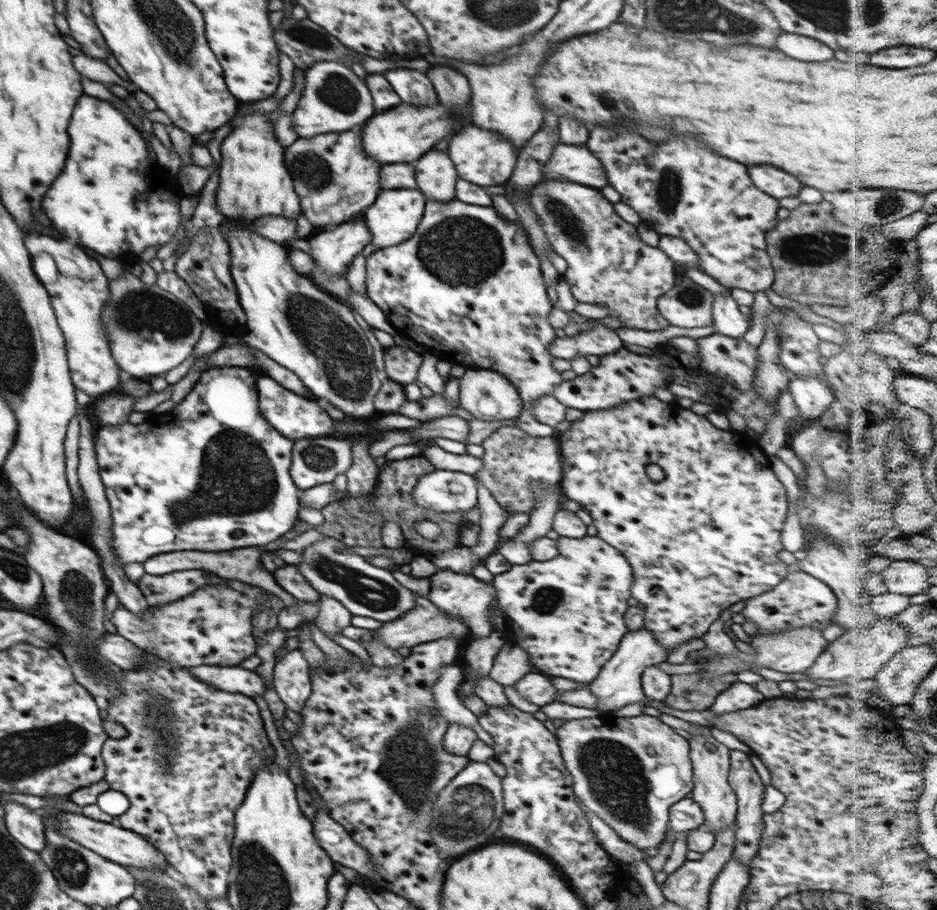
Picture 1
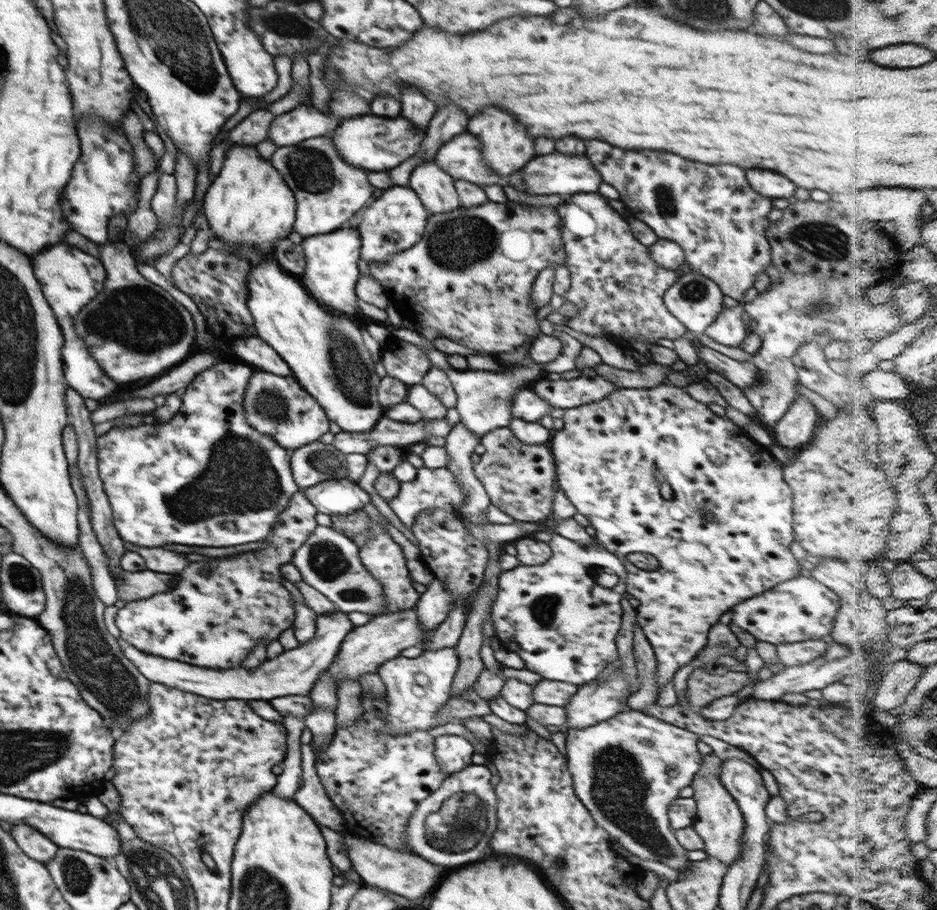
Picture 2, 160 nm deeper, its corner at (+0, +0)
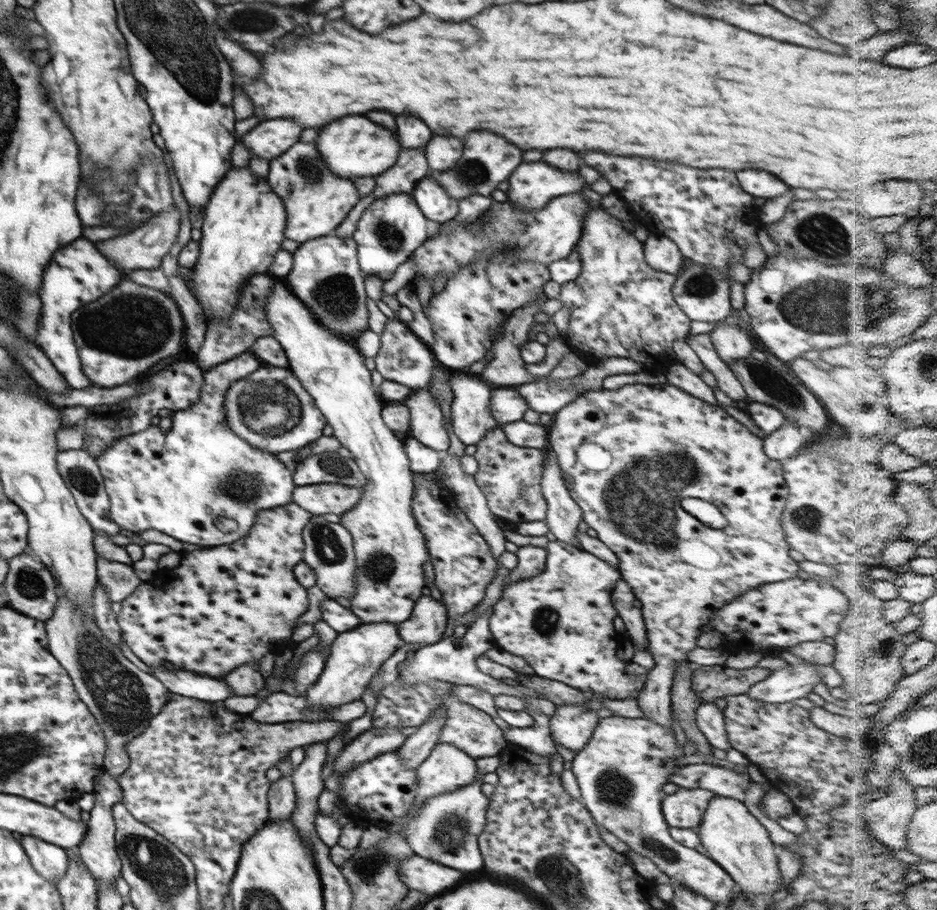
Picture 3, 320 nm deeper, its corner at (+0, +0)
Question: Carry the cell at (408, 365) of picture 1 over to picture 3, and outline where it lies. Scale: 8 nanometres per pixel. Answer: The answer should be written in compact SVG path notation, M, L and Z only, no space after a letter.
M398 319L386 320L384 325L384 330L381 332L381 347L375 356L375 369L386 380L397 382L413 390L427 389L431 384L436 361L432 348L425 345L407 324Z

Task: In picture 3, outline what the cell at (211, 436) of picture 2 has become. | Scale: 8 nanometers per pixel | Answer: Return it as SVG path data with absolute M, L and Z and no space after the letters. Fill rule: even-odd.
M248 350L218 366L213 366L210 370L203 370L204 384L201 388L199 402L194 403L184 410L175 411L171 420L170 429L164 431L159 427L150 427L148 430L123 436L115 440L100 456L96 456L99 469L102 473L105 492L108 494L110 501L110 518L118 524L119 528L124 528L124 530L132 531L136 534L148 529L158 530L164 532L164 534L168 534L168 536L173 536L182 543L186 543L186 546L198 545L201 548L222 546L224 544L238 542L241 536L248 534L248 531L250 531L250 528L252 528L254 522L256 522L258 512L260 512L262 508L264 508L264 510L270 510L272 508L278 508L278 506L286 506L286 504L292 503L292 494L294 488L296 488L296 484L294 483L293 474L289 467L280 462L280 460L276 460L276 457L274 457L276 453L266 452L266 450L248 446L248 443L244 439L240 438L235 432L232 432L232 429L227 425L225 419L223 402L226 390L230 388L230 385L233 385L233 382L252 374L252 372L260 366L262 366L262 362L259 361L259 358ZM222 520L234 520L234 522L236 522L236 528L232 528L231 532L219 531L218 522L222 522Z

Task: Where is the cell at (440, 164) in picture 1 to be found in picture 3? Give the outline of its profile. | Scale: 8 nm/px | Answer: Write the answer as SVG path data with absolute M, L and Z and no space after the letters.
M430 175L419 180L410 195L428 220L449 222L457 215L459 201L438 186Z

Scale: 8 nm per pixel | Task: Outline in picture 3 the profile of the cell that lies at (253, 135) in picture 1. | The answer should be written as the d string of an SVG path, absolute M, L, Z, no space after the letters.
M248 166L244 168L231 167L231 169L226 173L226 176L216 185L214 192L208 201L208 204L205 205L204 218L202 226L199 228L202 232L202 238L199 240L199 255L197 261L193 265L194 276L192 276L192 281L194 281L193 286L195 286L195 296L197 296L197 302L203 308L203 314L205 315L205 320L208 323L208 316L211 314L216 314L215 318L230 318L230 315L235 312L238 301L240 300L244 283L256 274L269 274L269 266L273 263L275 254L281 250L280 245L284 242L285 234L284 229L286 226L286 211L282 202L282 199L270 188L270 185L267 183L266 178L257 178L252 174L252 171Z

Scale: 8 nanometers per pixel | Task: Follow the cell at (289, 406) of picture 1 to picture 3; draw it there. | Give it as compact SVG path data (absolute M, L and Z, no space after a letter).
M262 365L252 374L233 382L225 392L223 408L232 432L248 444L272 453L298 450L309 445L323 435L322 429L327 424L313 398L287 367Z

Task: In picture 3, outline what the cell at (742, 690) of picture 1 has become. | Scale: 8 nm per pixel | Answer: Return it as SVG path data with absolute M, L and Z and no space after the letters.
M703 702L696 709L695 719L698 728L714 748L720 748L720 750L725 751L731 748L723 711L720 711L714 702Z

